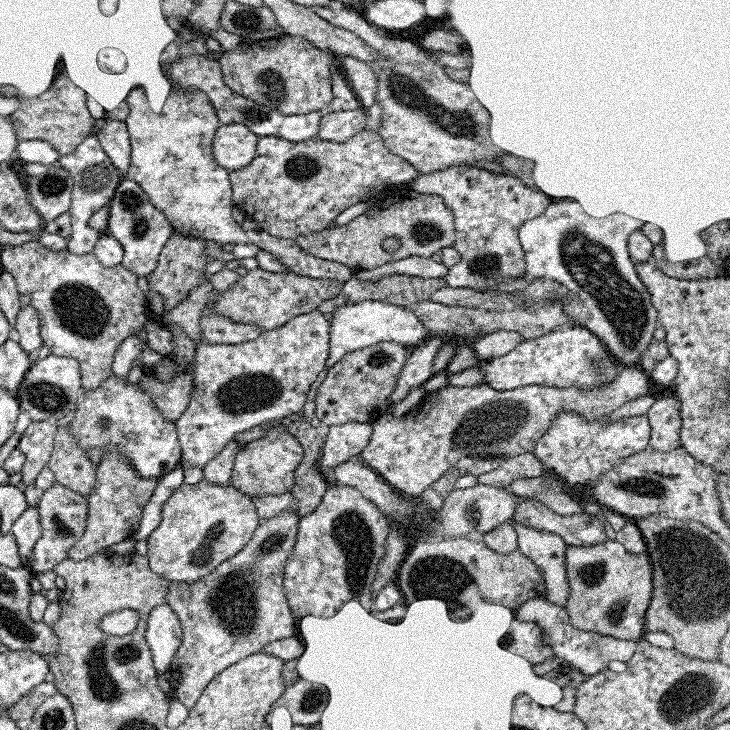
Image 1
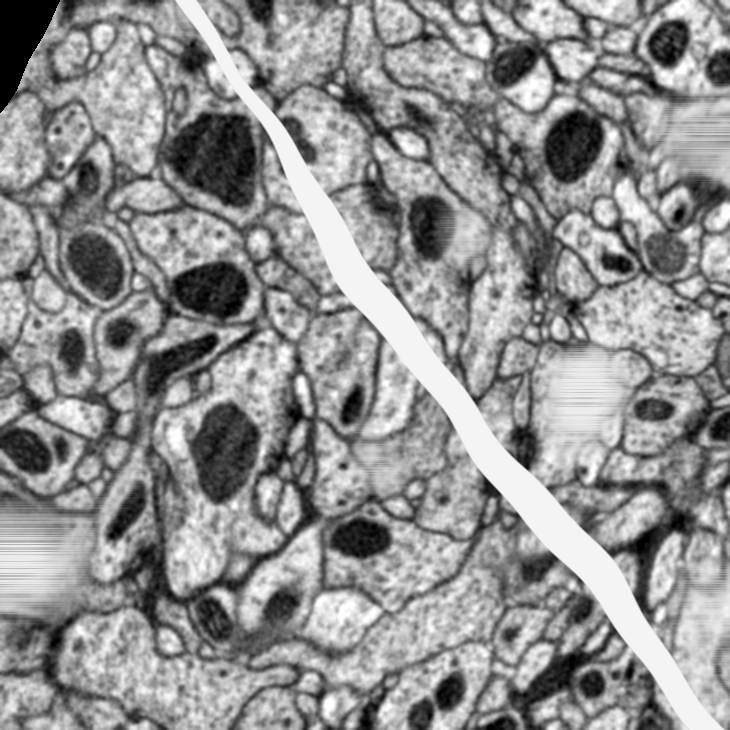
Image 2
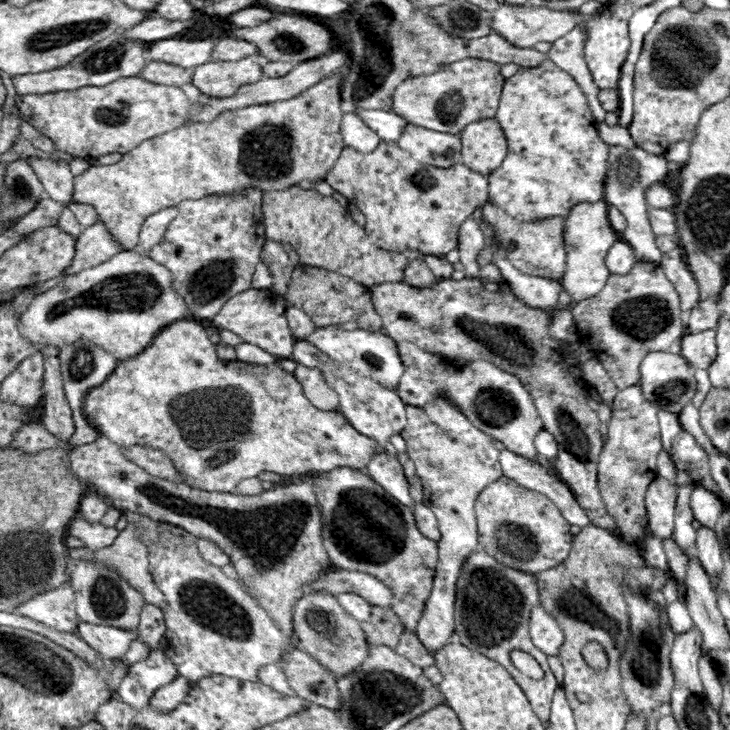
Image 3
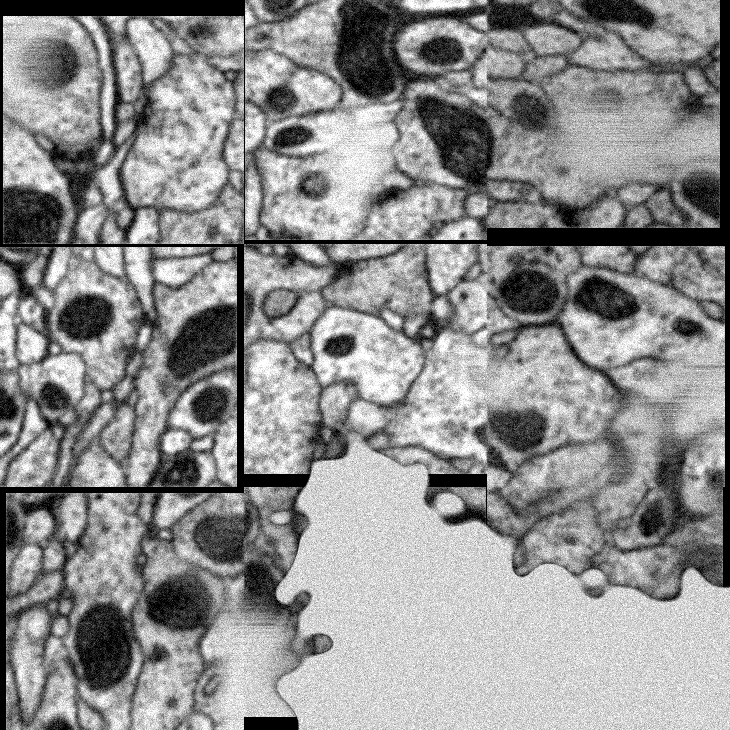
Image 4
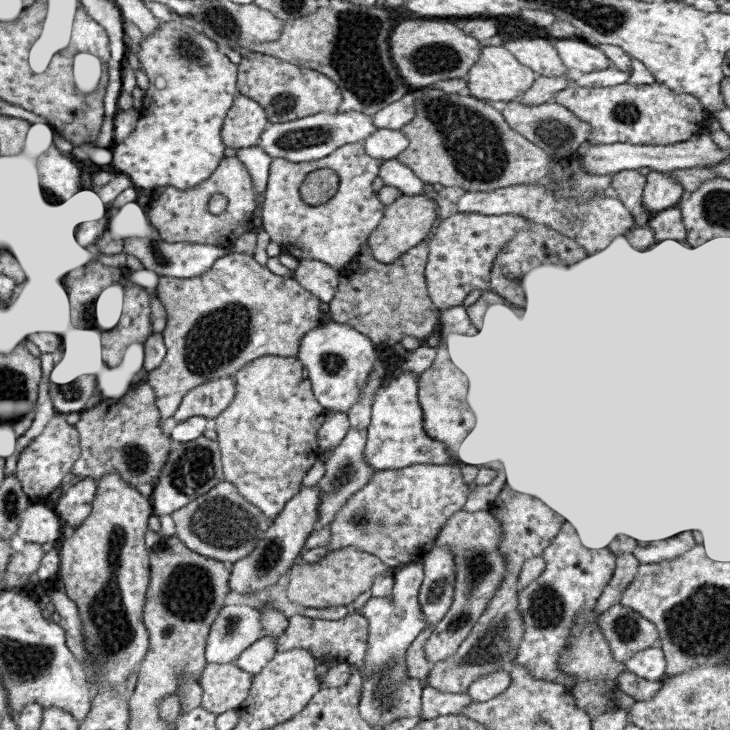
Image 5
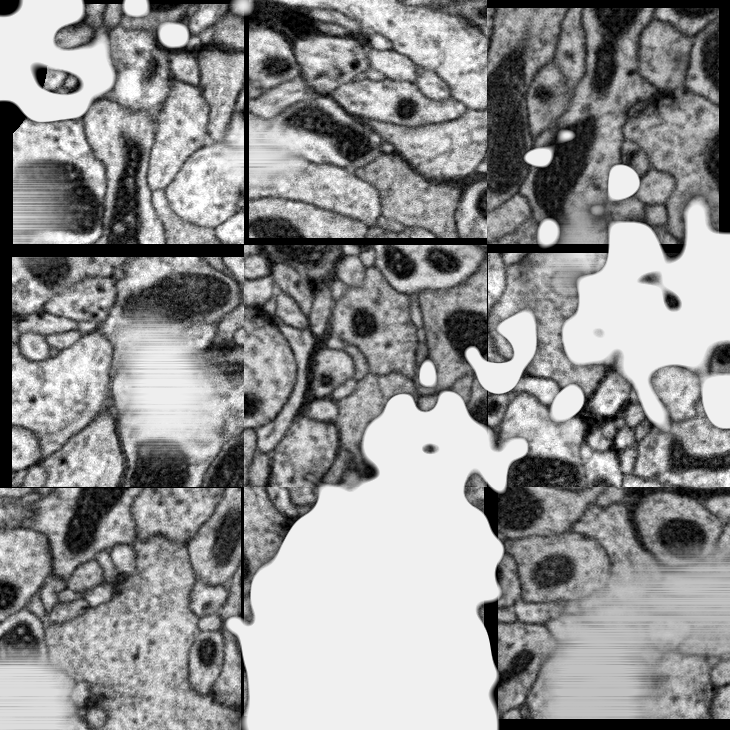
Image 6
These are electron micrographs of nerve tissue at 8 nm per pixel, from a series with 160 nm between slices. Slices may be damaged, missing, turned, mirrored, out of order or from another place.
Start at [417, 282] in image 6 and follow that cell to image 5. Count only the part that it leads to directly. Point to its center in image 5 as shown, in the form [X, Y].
[182, 260]

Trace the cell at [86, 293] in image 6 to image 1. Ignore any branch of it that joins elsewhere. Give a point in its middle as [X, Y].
[488, 208]

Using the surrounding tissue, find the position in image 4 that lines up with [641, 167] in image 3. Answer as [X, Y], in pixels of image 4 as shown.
[91, 174]

